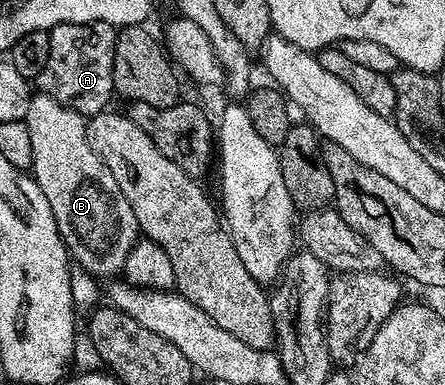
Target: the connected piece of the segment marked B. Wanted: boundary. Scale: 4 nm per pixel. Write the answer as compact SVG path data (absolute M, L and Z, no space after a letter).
M37 93L32 96L24 122L27 133L31 133L31 174L37 180L39 189L43 189L43 197L47 197L51 213L55 213L57 228L72 262L78 263L87 273L101 281L120 276L125 270L131 249L138 241L139 228L131 204L119 189L119 181L115 181L111 169L107 169L107 165L93 152L91 145L87 145L86 116L75 113L75 109L67 109L67 105L59 105L59 101L55 101L50 95Z

